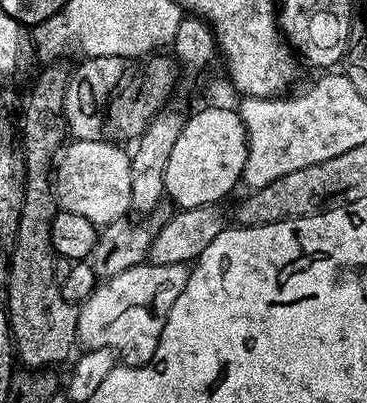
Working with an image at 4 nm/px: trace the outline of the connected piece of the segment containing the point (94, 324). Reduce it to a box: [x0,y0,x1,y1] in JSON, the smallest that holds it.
[78,261,190,365]

